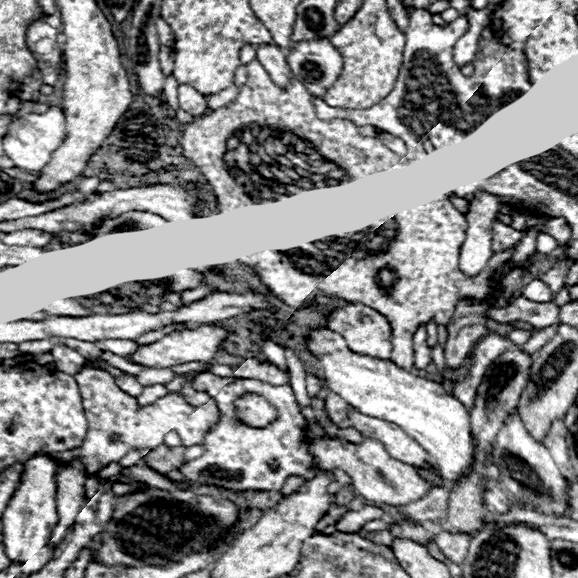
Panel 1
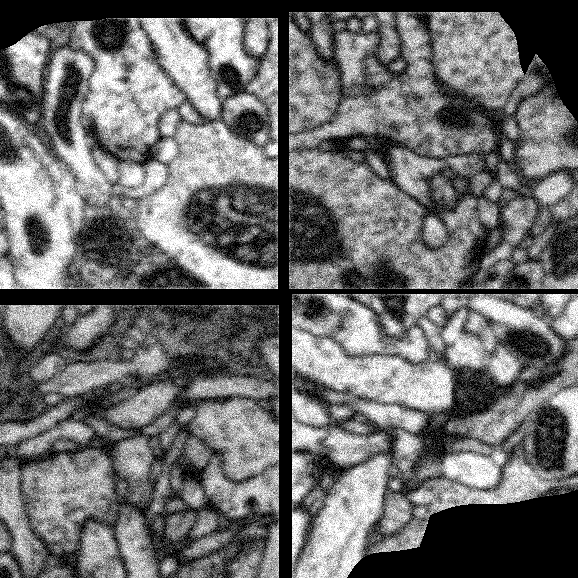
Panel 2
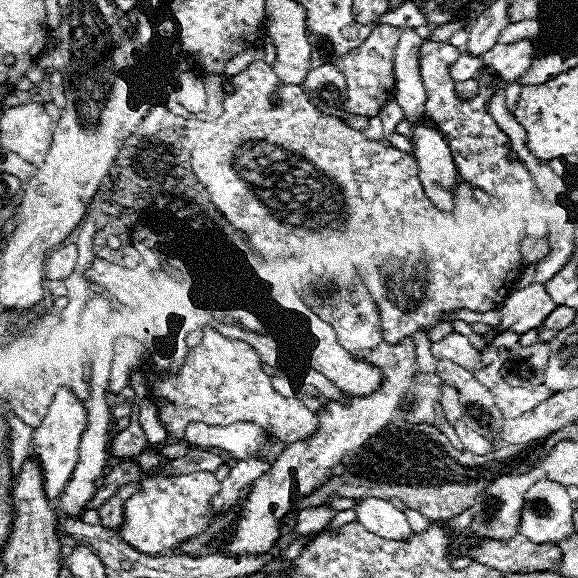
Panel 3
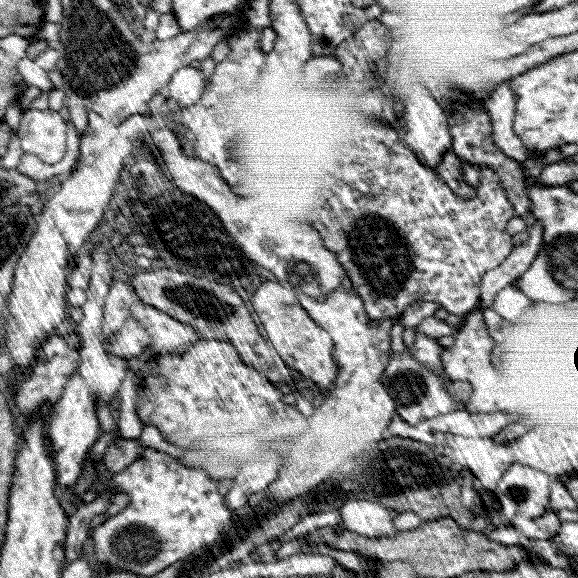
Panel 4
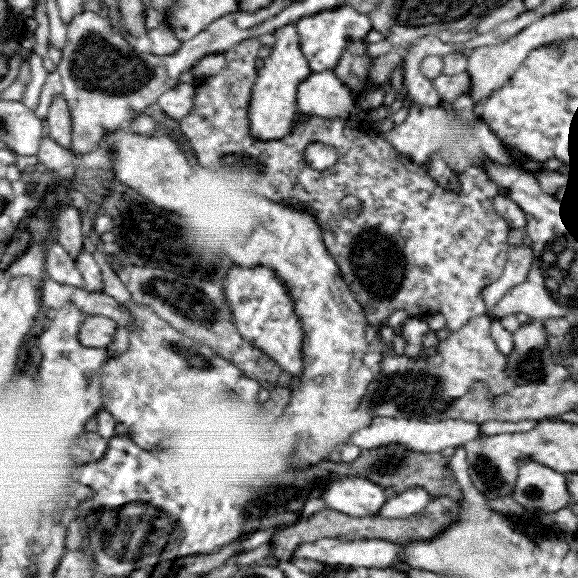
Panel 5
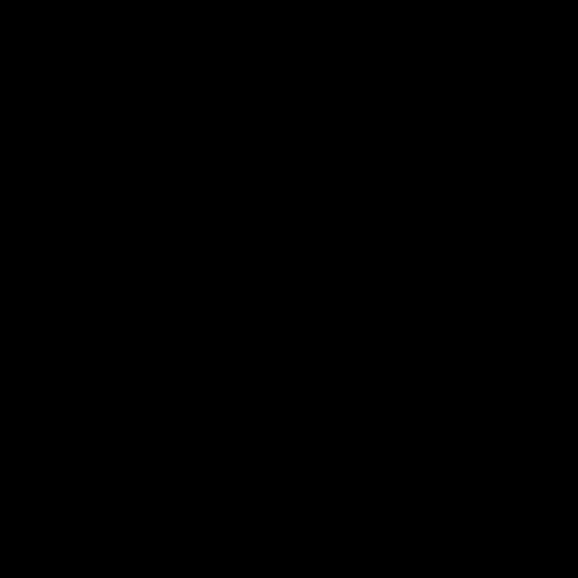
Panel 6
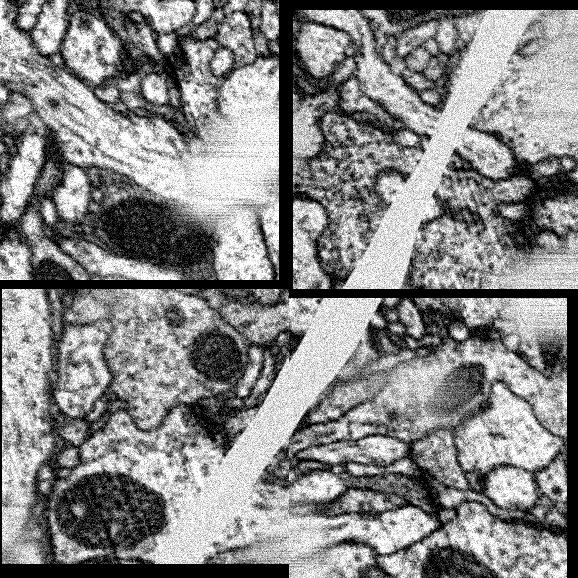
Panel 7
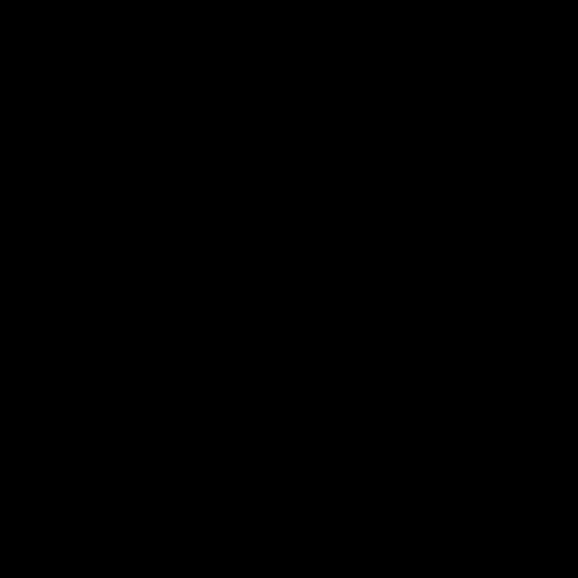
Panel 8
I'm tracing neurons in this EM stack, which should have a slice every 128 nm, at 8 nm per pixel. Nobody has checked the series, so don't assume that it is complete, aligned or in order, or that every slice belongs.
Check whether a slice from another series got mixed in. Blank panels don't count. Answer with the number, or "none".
none

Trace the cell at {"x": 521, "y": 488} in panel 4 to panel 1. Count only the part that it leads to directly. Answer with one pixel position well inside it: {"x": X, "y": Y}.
{"x": 575, "y": 573}

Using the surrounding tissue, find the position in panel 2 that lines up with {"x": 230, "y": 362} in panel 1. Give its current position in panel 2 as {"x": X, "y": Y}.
{"x": 232, "y": 378}

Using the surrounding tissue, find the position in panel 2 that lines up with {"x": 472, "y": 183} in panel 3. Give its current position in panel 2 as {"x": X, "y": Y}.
{"x": 426, "y": 153}

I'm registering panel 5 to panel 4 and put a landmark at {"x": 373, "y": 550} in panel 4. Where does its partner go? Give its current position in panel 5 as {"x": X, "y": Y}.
{"x": 375, "y": 538}

